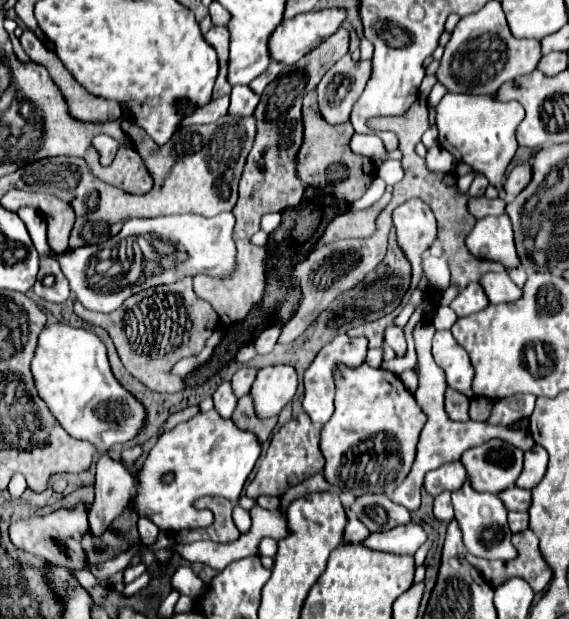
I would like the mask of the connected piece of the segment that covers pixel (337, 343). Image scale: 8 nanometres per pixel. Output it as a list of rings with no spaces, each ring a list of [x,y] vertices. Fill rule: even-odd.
[[[340,334],[318,352],[312,366],[304,372],[304,402],[302,404],[304,404],[304,410],[310,416],[314,426],[322,428],[332,418],[332,412],[334,412],[334,368],[336,366],[358,368],[360,364],[364,364],[366,350],[368,350],[366,346],[368,346],[368,340],[364,340],[364,338],[350,338],[346,334]]]

